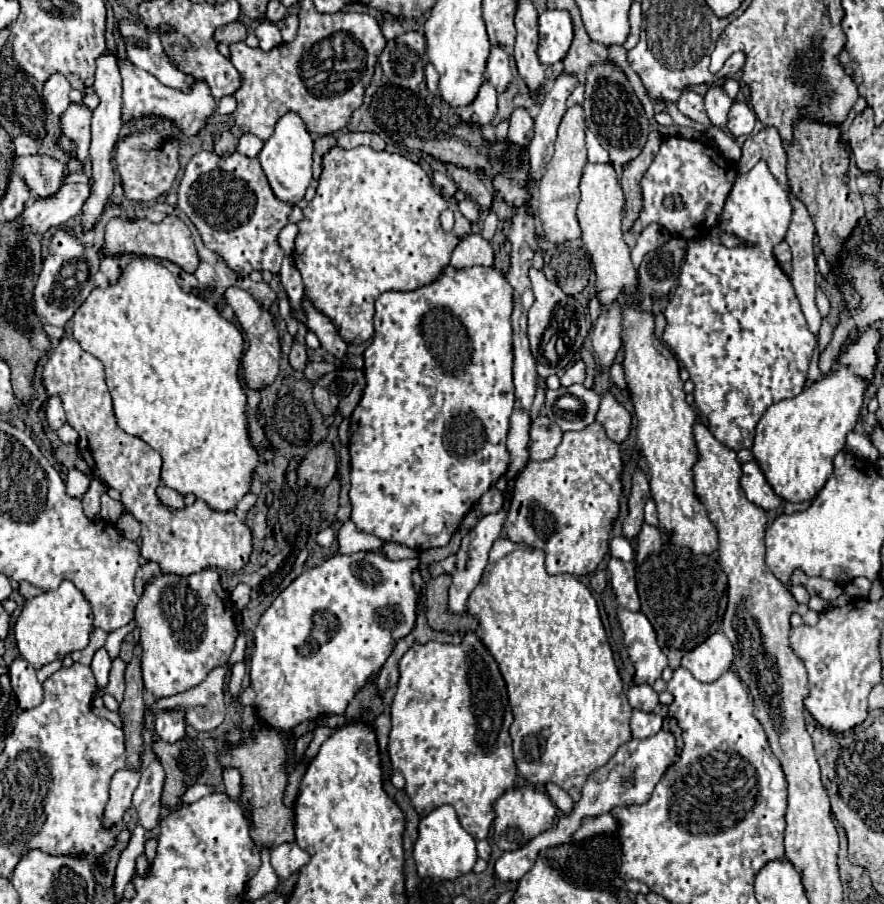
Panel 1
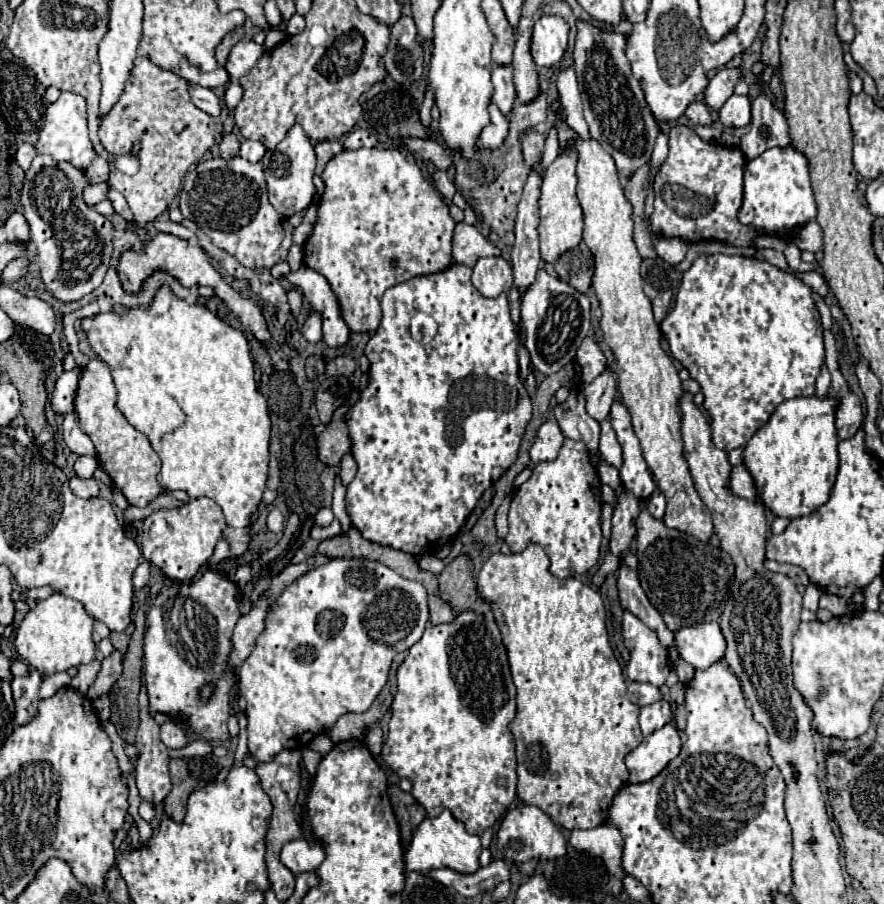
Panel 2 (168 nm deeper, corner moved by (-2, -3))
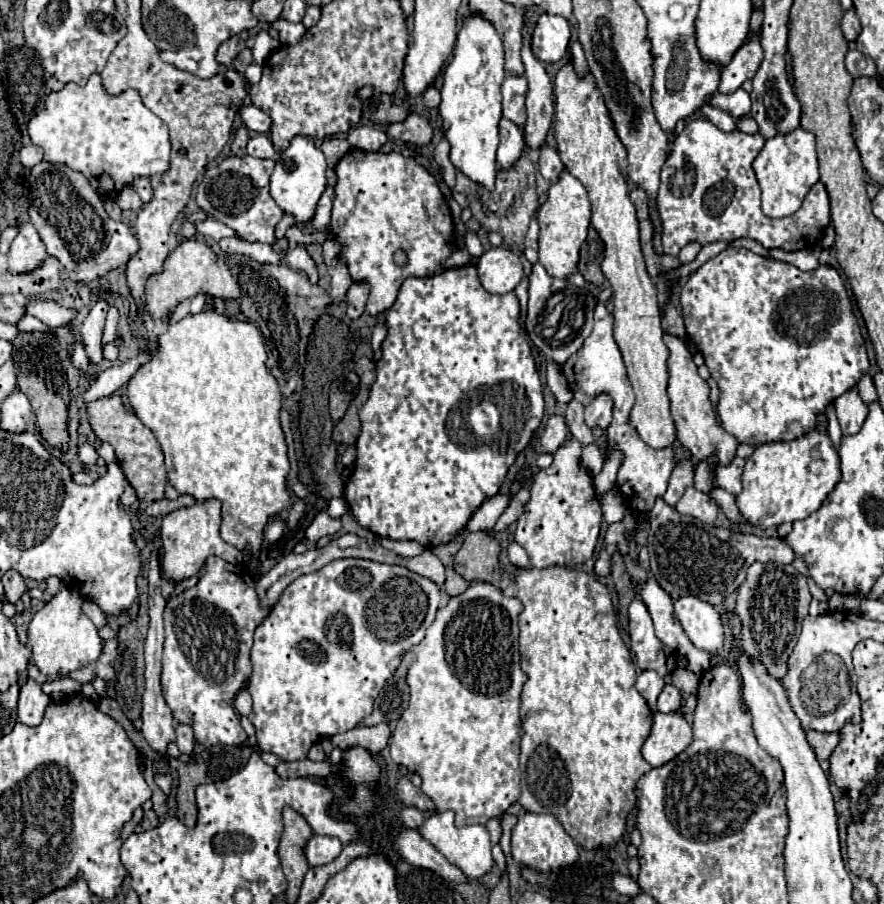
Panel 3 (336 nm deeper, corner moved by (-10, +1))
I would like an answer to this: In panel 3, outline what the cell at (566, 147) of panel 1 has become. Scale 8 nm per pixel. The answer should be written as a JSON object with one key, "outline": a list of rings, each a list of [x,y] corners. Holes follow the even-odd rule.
{"outline":[[[568,171],[560,175],[558,183],[552,183],[548,191],[548,201],[538,209],[538,225],[540,225],[540,263],[552,277],[568,279],[578,267],[580,245],[586,239],[590,225],[590,201],[584,185],[572,177]]]}

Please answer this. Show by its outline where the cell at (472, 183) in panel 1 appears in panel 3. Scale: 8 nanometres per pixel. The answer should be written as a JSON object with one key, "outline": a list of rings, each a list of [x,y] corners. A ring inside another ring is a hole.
{"outline":[[[408,113],[408,117],[404,121],[390,123],[386,129],[392,139],[412,143],[412,145],[426,145],[432,139],[432,129],[430,129],[428,121],[416,113]]]}

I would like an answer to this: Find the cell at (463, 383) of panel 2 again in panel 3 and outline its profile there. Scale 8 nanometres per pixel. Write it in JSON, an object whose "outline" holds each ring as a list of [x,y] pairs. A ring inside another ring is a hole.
{"outline":[[[476,265],[444,269],[442,273],[432,277],[408,277],[408,281],[404,281],[396,303],[386,311],[388,337],[382,343],[382,359],[378,361],[378,375],[370,389],[370,397],[358,413],[362,421],[362,431],[356,441],[358,455],[354,461],[354,469],[344,485],[344,499],[348,503],[348,509],[360,523],[360,527],[380,537],[410,539],[418,541],[424,547],[436,547],[450,543],[466,527],[472,513],[482,505],[482,501],[498,493],[510,465],[516,461],[518,453],[524,451],[524,447],[530,443],[536,427],[544,417],[540,377],[536,371],[536,363],[530,355],[530,347],[520,333],[518,315],[520,315],[518,297],[512,291],[504,295],[488,293],[478,281]]]}

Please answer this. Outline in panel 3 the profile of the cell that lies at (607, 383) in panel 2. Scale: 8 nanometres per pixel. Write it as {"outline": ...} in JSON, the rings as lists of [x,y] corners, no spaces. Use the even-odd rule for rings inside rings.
{"outline":[[[602,393],[598,395],[588,407],[586,407],[586,413],[584,413],[584,421],[590,429],[594,427],[600,427],[600,429],[606,429],[612,421],[612,399]]]}

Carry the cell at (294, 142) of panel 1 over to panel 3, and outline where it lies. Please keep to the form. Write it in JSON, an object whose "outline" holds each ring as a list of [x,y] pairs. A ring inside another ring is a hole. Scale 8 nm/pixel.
{"outline":[[[294,137],[290,147],[276,161],[276,169],[270,179],[270,193],[284,213],[296,217],[298,223],[310,223],[320,195],[326,189],[326,159],[324,153],[306,137]]]}

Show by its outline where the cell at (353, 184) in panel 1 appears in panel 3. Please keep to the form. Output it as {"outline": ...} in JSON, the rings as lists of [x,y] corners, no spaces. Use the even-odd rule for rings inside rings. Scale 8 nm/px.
{"outline":[[[356,149],[340,159],[340,163],[336,165],[336,175],[338,183],[332,207],[332,233],[338,235],[344,247],[342,257],[348,263],[352,279],[370,283],[366,311],[370,315],[380,315],[394,305],[404,279],[430,277],[432,273],[444,271],[444,261],[452,253],[452,215],[438,189],[436,179],[412,157],[404,157],[400,153],[368,153]],[[398,249],[404,249],[408,255],[408,263],[404,267],[398,267],[392,259]]]}

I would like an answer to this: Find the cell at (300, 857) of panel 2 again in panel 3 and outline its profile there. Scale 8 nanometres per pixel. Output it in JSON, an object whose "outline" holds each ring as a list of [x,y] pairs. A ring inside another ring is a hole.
{"outline":[[[312,835],[304,853],[308,857],[308,863],[312,867],[326,865],[334,861],[342,851],[342,843],[338,837],[326,837],[326,835]]]}

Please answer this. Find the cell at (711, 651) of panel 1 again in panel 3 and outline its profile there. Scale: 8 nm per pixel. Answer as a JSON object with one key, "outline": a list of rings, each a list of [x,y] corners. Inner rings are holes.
{"outline":[[[692,595],[678,597],[672,603],[676,617],[690,641],[698,649],[704,649],[714,655],[724,643],[724,627],[720,613],[710,603]]]}

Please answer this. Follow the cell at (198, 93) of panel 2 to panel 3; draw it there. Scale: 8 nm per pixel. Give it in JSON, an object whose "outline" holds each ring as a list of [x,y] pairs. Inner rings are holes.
{"outline":[[[246,105],[246,107],[240,107],[240,115],[242,115],[242,121],[248,129],[252,129],[256,133],[268,133],[270,131],[272,119],[262,109],[258,109],[254,105]]]}

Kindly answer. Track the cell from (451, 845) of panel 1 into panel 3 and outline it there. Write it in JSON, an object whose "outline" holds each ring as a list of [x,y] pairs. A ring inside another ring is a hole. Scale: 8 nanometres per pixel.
{"outline":[[[448,810],[444,813],[434,813],[430,815],[424,825],[420,827],[420,833],[448,859],[450,865],[458,867],[466,879],[474,881],[474,879],[480,879],[484,877],[486,873],[490,873],[492,865],[494,865],[494,859],[492,859],[492,843],[490,843],[490,835],[486,831],[484,825],[466,825],[466,827],[456,827],[454,825],[455,814],[454,811]]]}

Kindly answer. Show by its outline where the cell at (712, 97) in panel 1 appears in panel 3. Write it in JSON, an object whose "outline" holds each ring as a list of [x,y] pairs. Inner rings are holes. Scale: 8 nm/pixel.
{"outline":[[[760,31],[752,33],[748,43],[744,43],[732,57],[732,61],[722,69],[720,75],[720,93],[734,93],[746,79],[752,79],[764,59],[764,51],[760,45]]]}

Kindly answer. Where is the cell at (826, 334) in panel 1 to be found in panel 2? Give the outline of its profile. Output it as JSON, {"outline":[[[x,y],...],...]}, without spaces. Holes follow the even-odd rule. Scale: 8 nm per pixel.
{"outline":[[[822,365],[822,371],[820,371],[818,379],[816,379],[816,393],[818,393],[818,397],[828,393],[828,387],[830,387],[830,371],[828,371],[826,365]]]}

